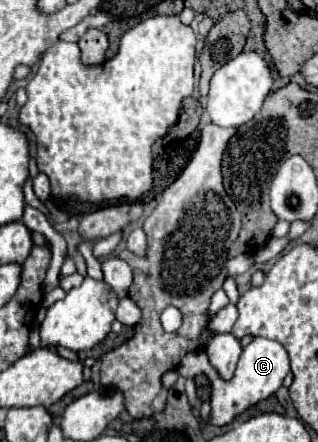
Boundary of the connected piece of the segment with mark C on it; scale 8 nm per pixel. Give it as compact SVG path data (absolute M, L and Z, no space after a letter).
M253 338L245 348L243 354L239 358L235 376L231 378L231 382L223 382L217 374L213 374L213 382L211 382L211 424L215 426L223 426L229 424L237 414L241 414L243 410L247 410L249 406L257 404L259 400L269 398L271 394L275 394L281 384L283 378L289 374L289 354L287 350L269 338Z

